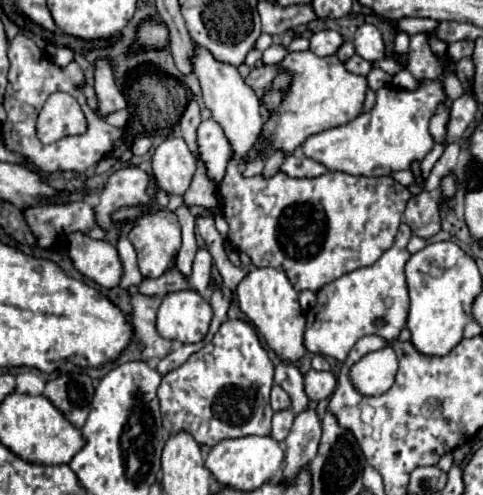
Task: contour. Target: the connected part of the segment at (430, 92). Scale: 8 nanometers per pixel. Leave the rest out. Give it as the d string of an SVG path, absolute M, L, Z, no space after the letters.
M420 80L416 90L402 90L396 86L384 86L376 92L376 106L370 112L362 112L358 118L348 122L346 126L330 128L324 132L318 132L304 140L300 146L306 158L312 158L320 164L324 164L328 170L338 170L354 176L388 176L394 170L408 170L414 160L422 160L434 146L432 134L428 130L430 118L436 112L436 106L446 102L444 86L442 82L424 82Z

